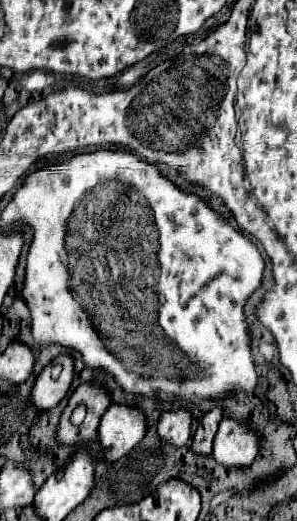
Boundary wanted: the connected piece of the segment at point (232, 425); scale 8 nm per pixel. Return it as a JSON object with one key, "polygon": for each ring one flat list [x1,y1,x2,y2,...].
{"polygon":[[221,420,219,432,213,442,213,460,231,470,231,468,247,468,259,450,259,438,235,420]]}

